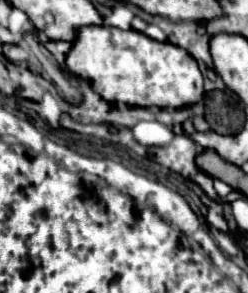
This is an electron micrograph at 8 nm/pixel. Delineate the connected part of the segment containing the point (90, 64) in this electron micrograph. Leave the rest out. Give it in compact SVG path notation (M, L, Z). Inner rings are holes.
M79 27L77 37L67 53L65 59L67 69L89 81L91 89L101 95L105 101L109 103L125 103L131 107L185 107L185 105L193 105L203 97L203 75L195 63L195 59L183 51L181 47L175 47L171 43L159 43L149 39L147 35L139 33L139 31L123 31L117 27Z

